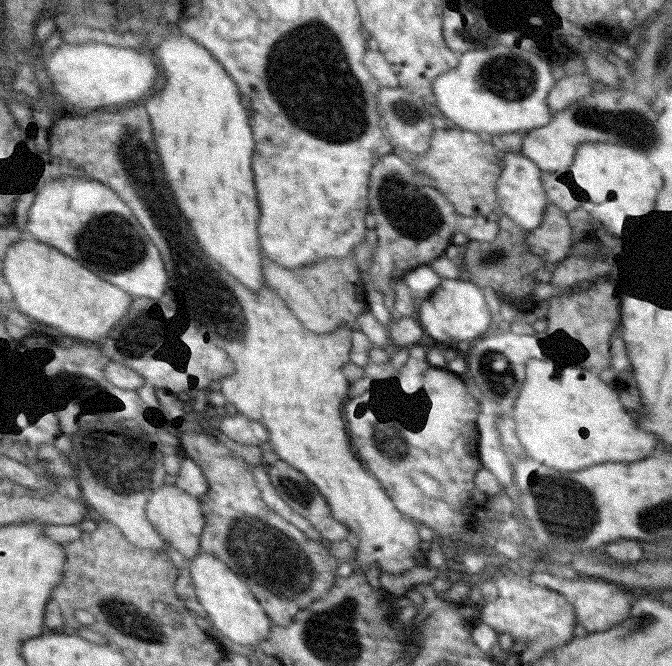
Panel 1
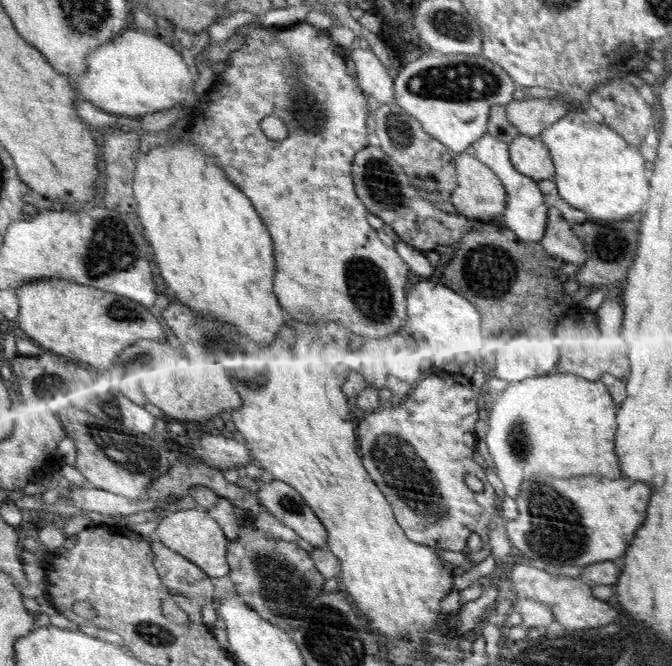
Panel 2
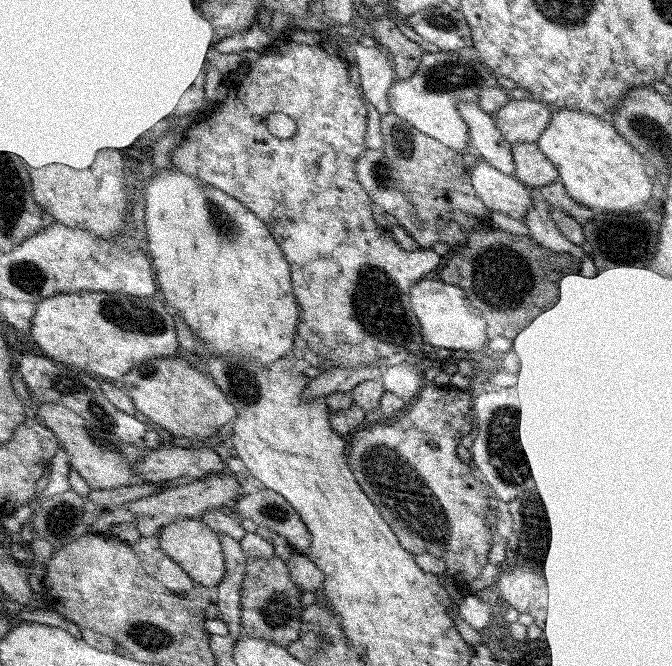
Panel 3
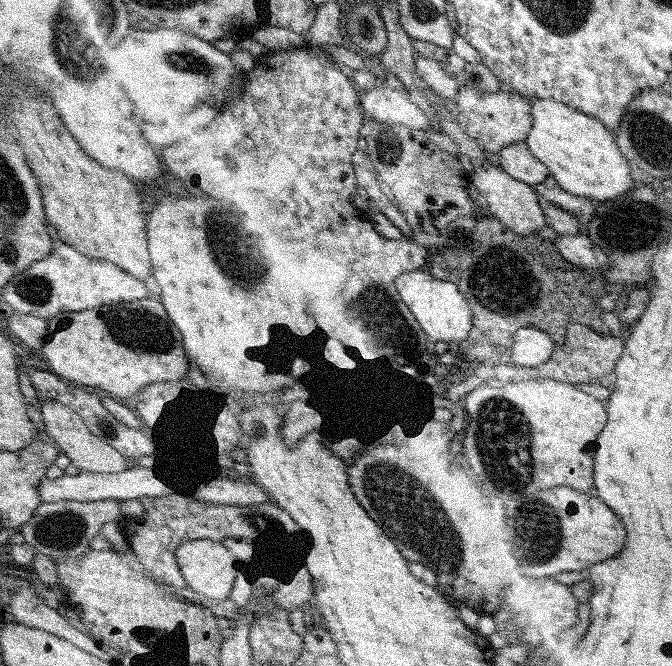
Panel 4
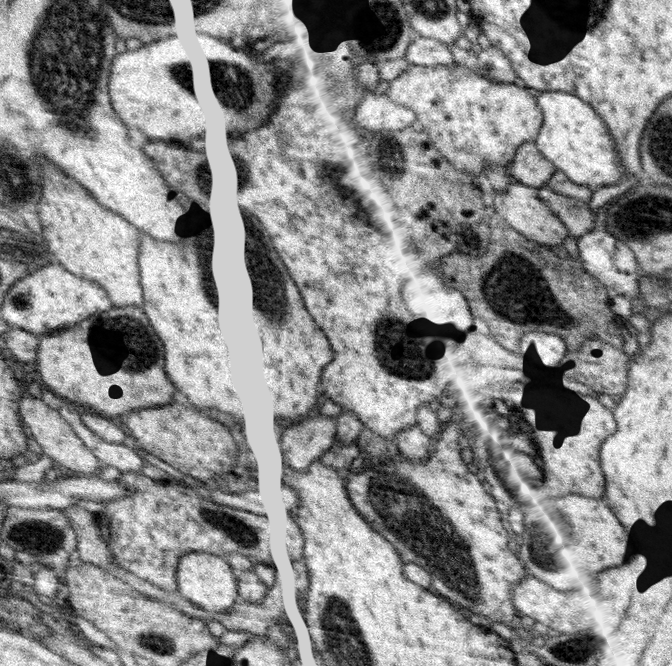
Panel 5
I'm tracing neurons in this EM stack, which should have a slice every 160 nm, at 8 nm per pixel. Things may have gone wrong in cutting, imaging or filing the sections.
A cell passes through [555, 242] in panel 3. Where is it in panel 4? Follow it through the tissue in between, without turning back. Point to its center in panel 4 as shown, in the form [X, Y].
[579, 249]

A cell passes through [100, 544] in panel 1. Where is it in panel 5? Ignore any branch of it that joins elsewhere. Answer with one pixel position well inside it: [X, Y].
[166, 638]

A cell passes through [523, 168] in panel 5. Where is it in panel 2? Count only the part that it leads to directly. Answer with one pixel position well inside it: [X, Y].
[529, 156]

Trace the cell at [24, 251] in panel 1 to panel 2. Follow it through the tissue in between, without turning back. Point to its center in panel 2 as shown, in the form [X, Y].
[86, 325]

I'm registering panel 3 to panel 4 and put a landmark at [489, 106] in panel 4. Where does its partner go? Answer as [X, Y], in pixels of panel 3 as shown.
[493, 112]

